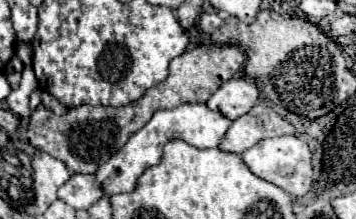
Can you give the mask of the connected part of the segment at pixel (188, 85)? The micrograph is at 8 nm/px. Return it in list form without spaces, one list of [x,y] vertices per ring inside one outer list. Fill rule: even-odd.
[[[197,46],[181,56],[173,58],[169,64],[169,76],[165,82],[149,88],[137,102],[121,106],[121,108],[105,108],[105,106],[77,106],[71,108],[63,116],[55,116],[45,106],[39,106],[25,122],[23,140],[35,146],[41,152],[51,154],[53,158],[65,162],[69,172],[73,174],[95,174],[101,164],[105,164],[123,144],[143,128],[155,110],[161,108],[177,108],[185,102],[201,102],[205,104],[209,96],[217,92],[221,82],[235,78],[245,62],[245,54],[239,46]]]

